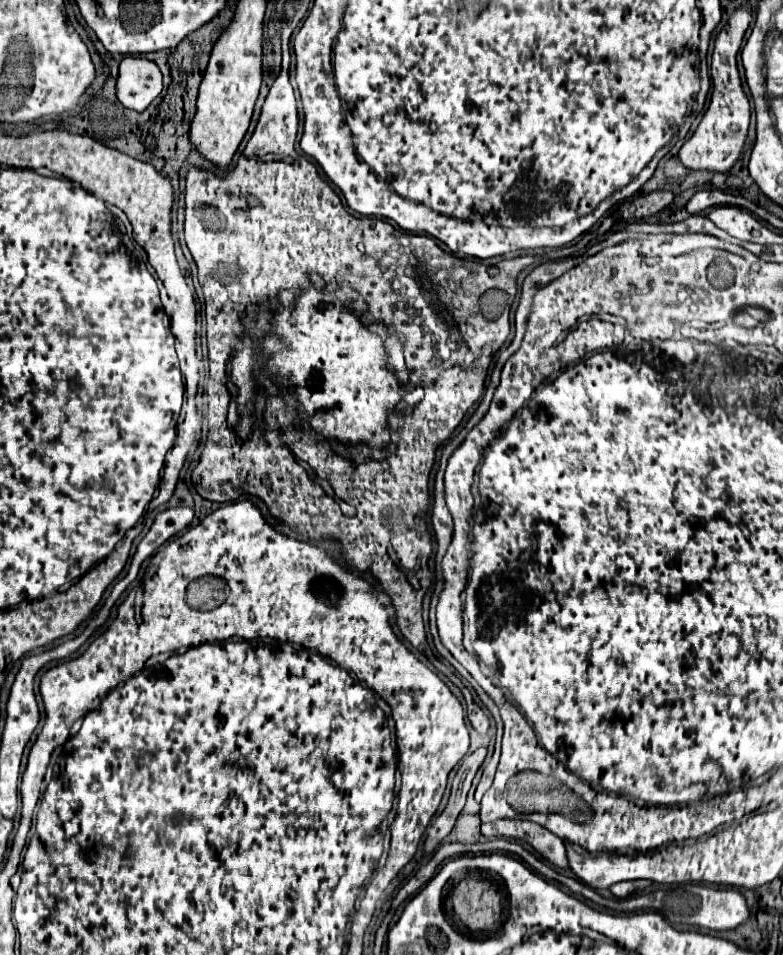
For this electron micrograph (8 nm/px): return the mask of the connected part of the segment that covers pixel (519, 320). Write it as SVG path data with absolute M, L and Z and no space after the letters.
M564 258L564 260L552 260L552 262L544 262L538 264L522 282L522 296L520 296L520 304L516 310L516 336L512 340L512 344L508 346L508 352L516 352L522 336L524 336L524 324L530 312L530 304L532 304L532 296L536 294L536 288L546 286L550 280L562 276L566 270L574 268L574 258Z

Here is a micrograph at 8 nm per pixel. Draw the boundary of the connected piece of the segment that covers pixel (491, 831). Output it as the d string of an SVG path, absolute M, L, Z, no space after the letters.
M496 820L490 824L482 824L482 836L526 840L546 860L550 860L558 868L568 868L568 854L564 842L540 824L528 820Z

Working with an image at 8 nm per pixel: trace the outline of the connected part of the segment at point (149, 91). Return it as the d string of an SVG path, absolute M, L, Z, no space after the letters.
M126 56L120 62L116 96L126 108L144 112L160 92L162 72L154 62L138 56Z

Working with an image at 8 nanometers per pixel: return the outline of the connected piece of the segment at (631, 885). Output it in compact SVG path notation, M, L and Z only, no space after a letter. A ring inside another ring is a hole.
M618 882L618 884L614 884L610 888L610 892L614 896L618 896L618 898L628 898L628 896L632 896L636 892L636 882Z

